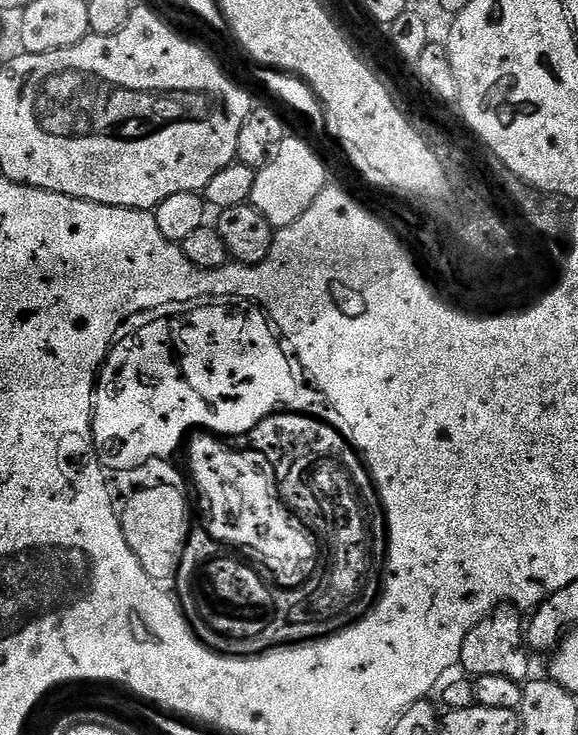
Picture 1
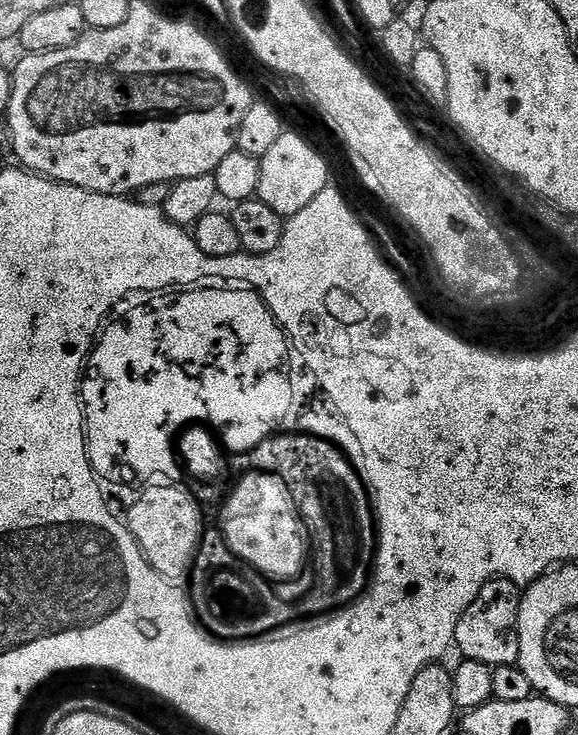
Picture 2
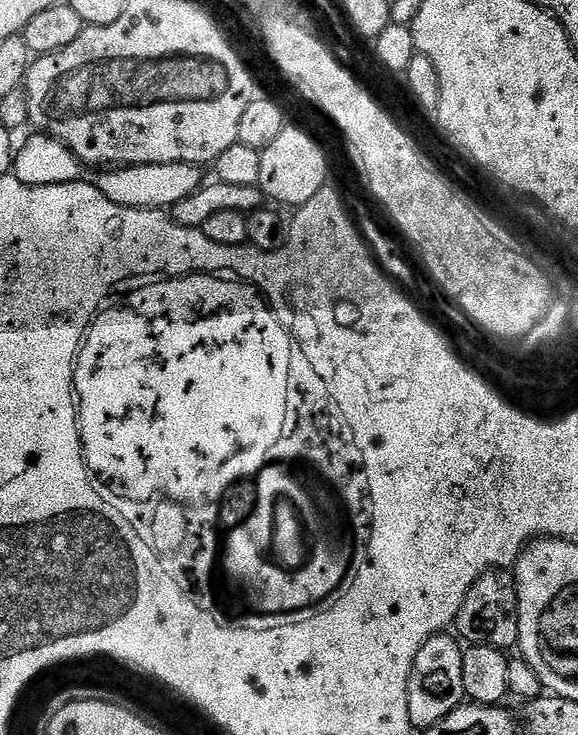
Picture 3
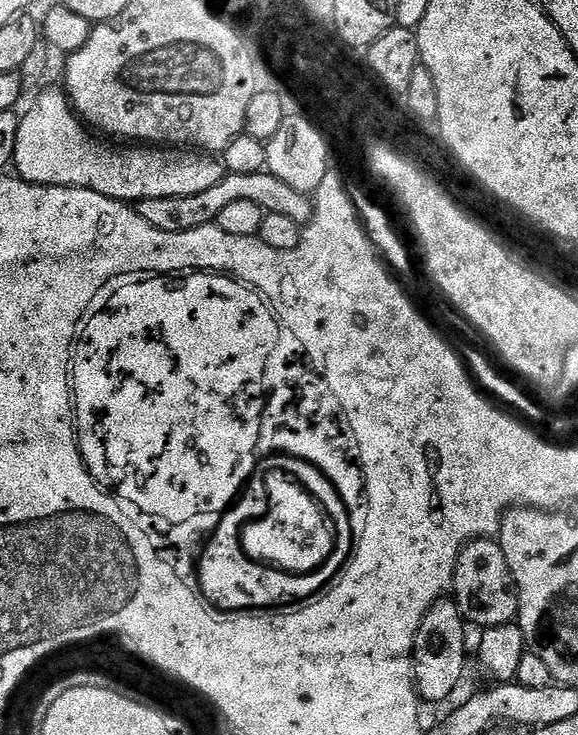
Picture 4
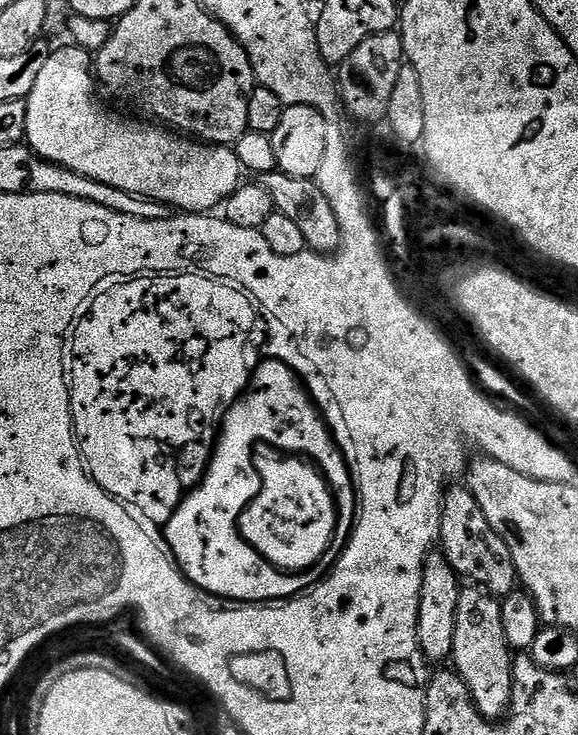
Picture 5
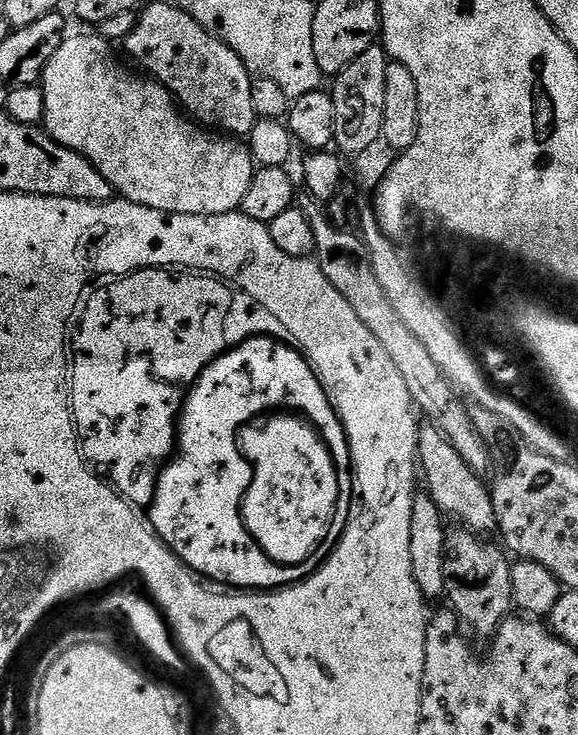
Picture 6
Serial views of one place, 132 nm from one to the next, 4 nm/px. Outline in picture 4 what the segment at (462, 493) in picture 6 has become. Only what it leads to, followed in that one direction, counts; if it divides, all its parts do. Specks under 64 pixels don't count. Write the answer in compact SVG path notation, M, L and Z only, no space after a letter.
M499 539L472 540L460 551L450 592L465 621L469 625L477 624L477 629L511 624L519 617L520 595L516 593L514 574L510 574L510 562L502 554Z

